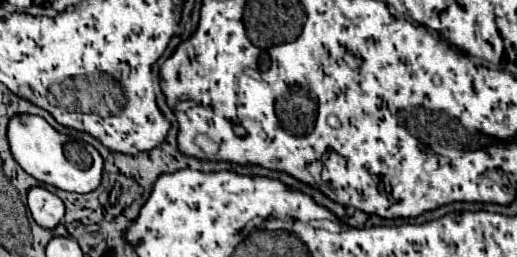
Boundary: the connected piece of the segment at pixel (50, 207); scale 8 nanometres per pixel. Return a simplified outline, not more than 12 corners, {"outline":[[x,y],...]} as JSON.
{"outline":[[43,187],[27,191],[35,223],[53,229],[65,213],[63,201]]}

